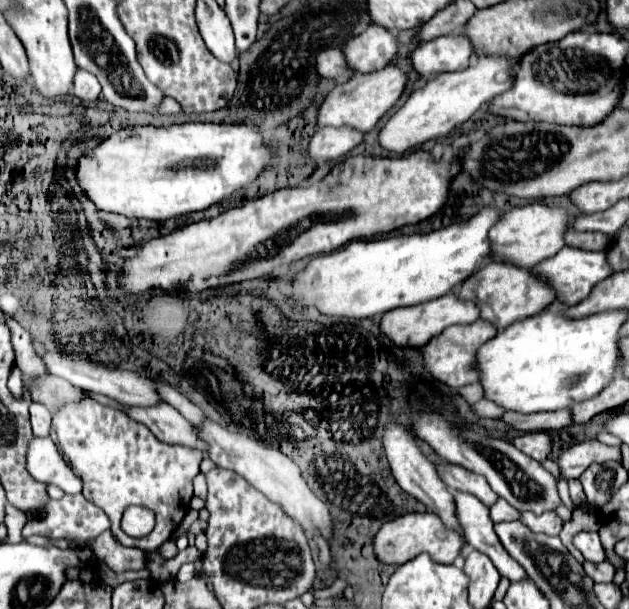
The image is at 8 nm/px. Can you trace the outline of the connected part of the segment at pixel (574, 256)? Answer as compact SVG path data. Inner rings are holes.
M565 246L561 252L557 252L553 258L543 260L541 264L531 268L539 278L545 278L557 292L557 296L563 296L563 300L569 306L579 304L581 300L585 300L589 296L589 292L605 278L609 278L613 274L613 268L607 260L607 252L591 252L591 250L581 250L581 248L573 248L573 246Z

